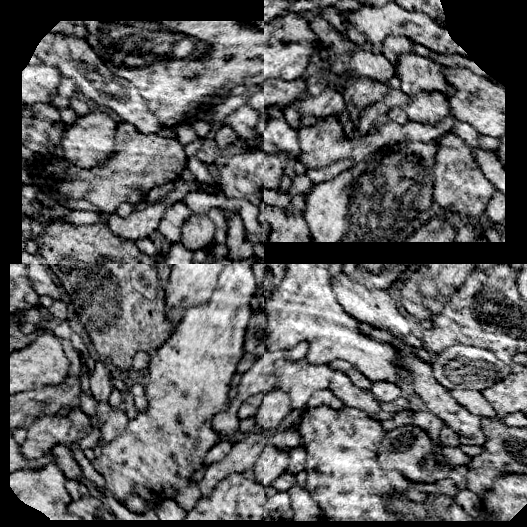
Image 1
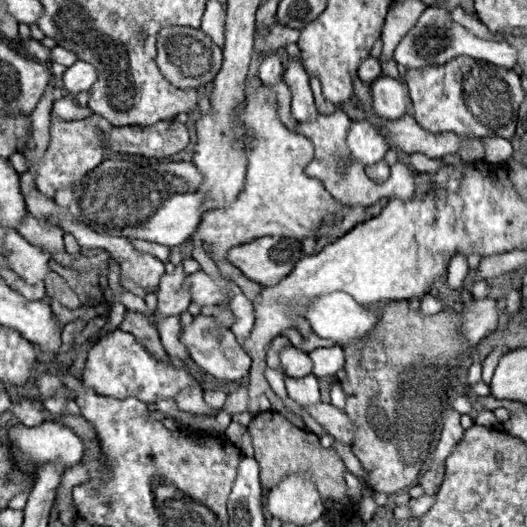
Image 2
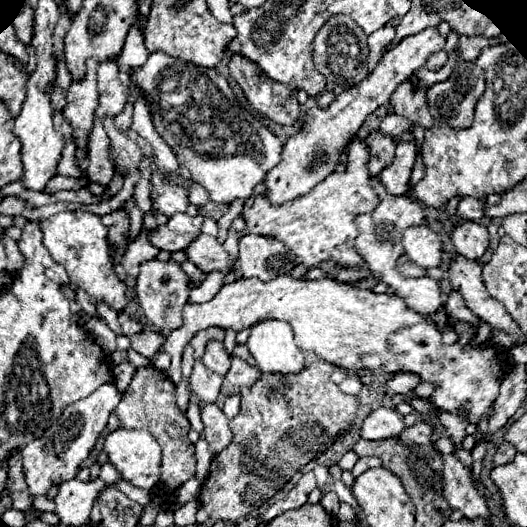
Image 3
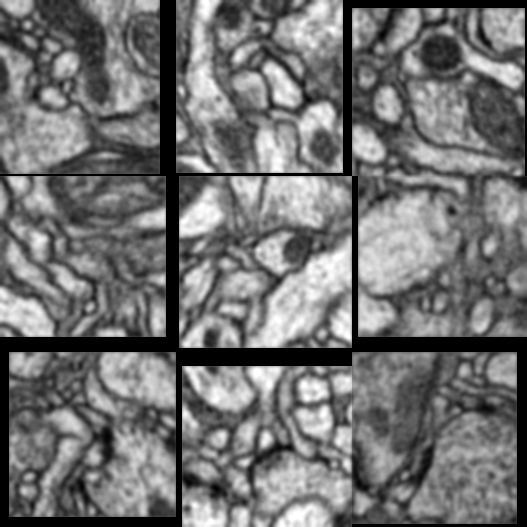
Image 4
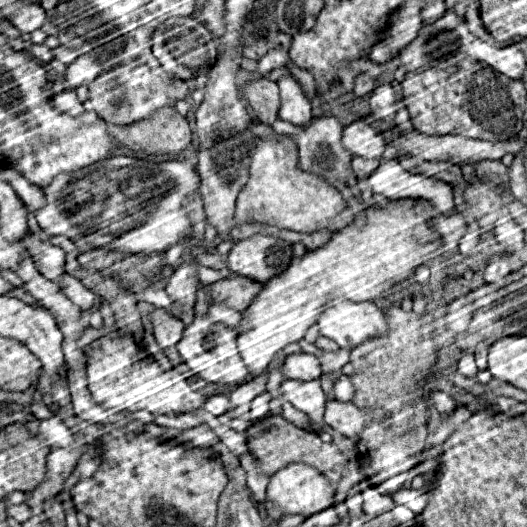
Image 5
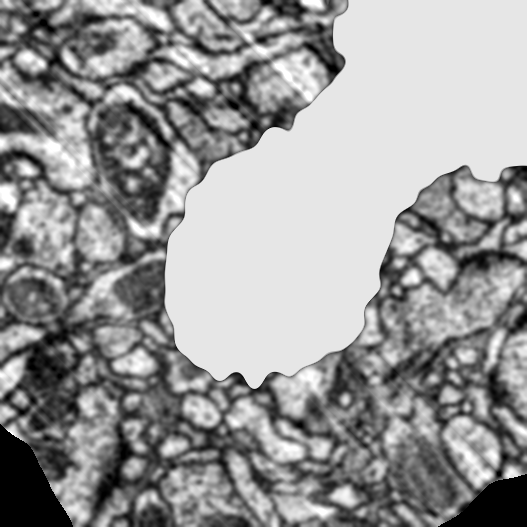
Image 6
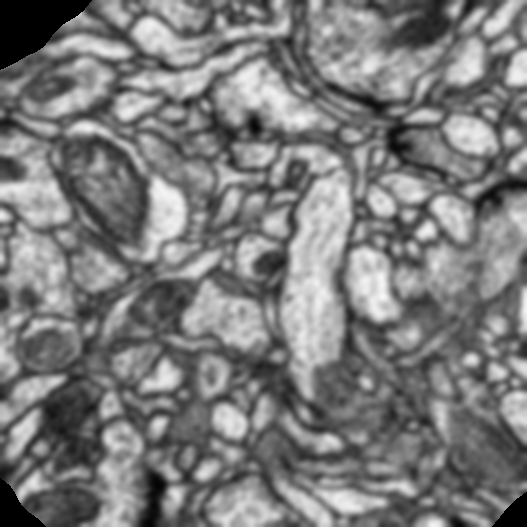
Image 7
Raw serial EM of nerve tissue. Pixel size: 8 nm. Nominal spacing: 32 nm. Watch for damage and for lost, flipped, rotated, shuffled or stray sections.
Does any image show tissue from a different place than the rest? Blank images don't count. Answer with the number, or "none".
none

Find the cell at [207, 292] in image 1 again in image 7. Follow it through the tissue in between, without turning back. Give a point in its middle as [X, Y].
[369, 278]

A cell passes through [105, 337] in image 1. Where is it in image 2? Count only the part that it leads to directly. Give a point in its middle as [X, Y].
[399, 402]

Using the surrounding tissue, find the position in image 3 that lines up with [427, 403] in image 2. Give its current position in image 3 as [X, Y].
[298, 457]

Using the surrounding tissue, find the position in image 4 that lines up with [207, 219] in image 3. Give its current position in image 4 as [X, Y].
[214, 258]

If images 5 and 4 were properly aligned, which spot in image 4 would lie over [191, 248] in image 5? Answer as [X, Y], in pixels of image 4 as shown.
[221, 238]

